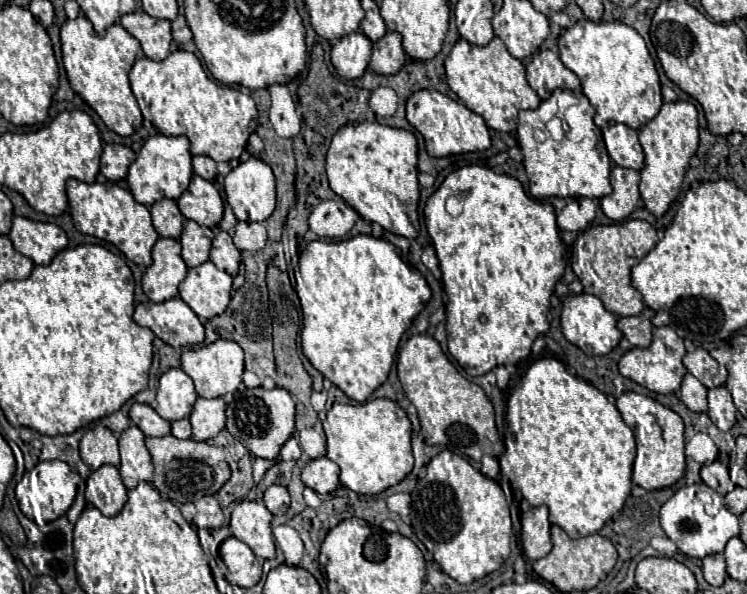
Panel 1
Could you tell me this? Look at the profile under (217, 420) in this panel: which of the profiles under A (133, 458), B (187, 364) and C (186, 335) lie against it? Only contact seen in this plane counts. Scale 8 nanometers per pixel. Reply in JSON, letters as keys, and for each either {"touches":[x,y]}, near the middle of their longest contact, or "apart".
{"A":"apart","B":{"touches":[212,398]},"C":"apart"}

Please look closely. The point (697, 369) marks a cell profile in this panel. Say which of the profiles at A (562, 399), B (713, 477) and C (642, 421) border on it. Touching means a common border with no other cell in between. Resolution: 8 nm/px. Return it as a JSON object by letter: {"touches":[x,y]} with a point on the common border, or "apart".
{"A":"apart","B":"apart","C":"apart"}

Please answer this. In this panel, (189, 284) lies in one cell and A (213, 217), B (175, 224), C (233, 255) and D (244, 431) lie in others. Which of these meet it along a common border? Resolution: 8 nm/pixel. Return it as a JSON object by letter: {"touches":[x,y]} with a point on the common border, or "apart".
{"A":"apart","B":"apart","C":{"touches":[220,269]},"D":"apart"}

